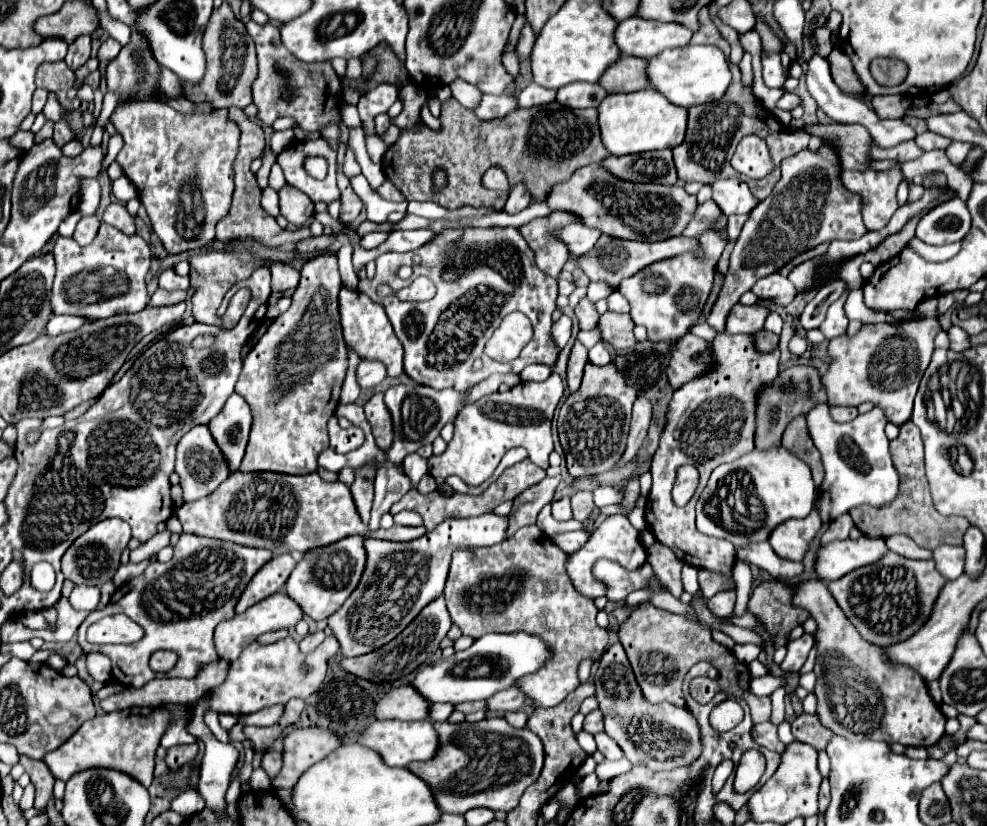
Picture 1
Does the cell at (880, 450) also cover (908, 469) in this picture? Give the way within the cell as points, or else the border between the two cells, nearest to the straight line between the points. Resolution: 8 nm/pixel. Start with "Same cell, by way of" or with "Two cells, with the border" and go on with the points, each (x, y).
Two cells, with the border (850, 513), (850, 510), (863, 505), (883, 508), (891, 504), (898, 497), (900, 475), (892, 460), (890, 452), (891, 441)

